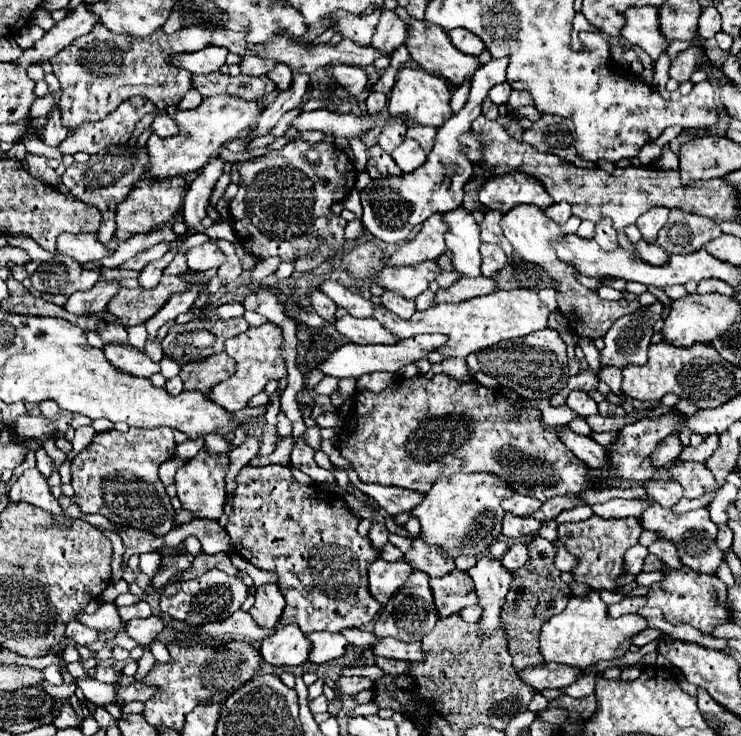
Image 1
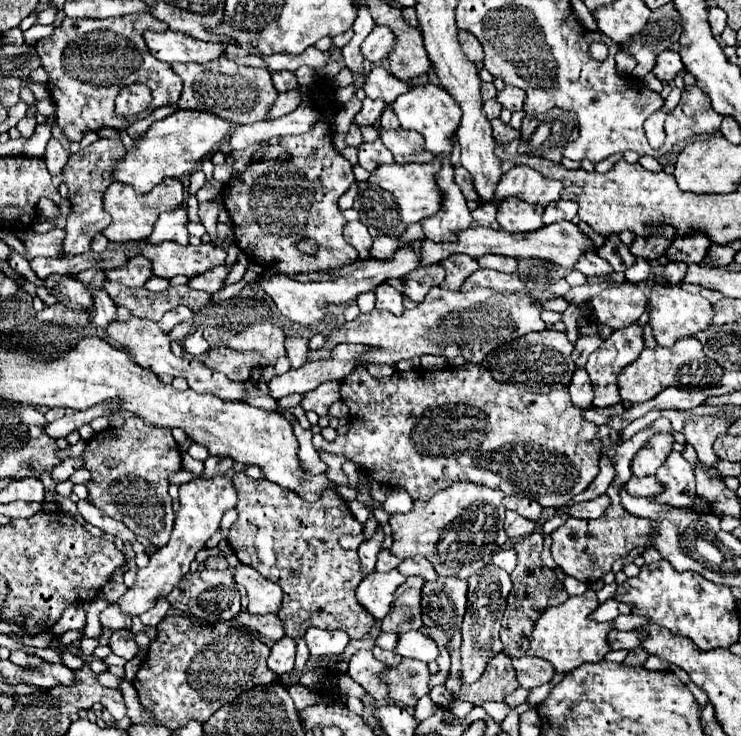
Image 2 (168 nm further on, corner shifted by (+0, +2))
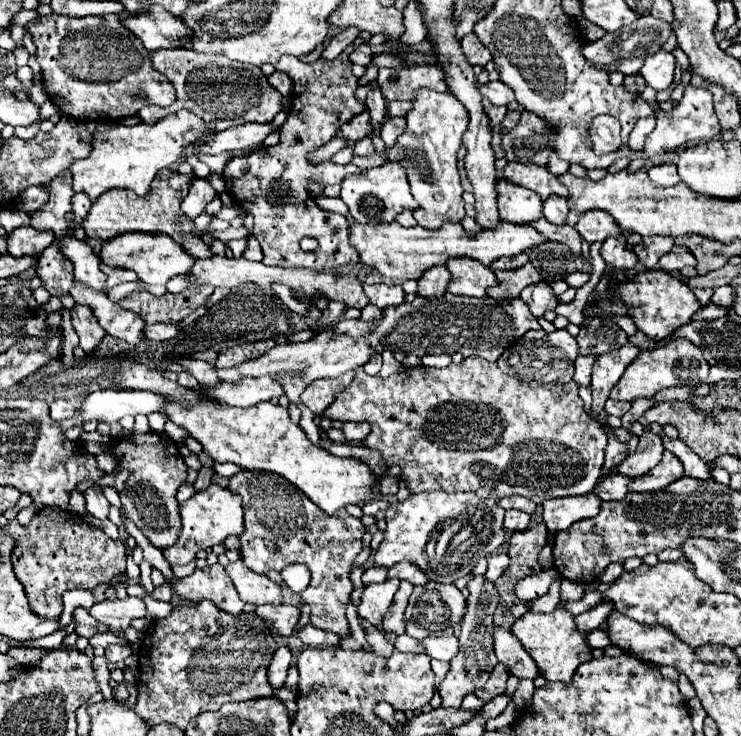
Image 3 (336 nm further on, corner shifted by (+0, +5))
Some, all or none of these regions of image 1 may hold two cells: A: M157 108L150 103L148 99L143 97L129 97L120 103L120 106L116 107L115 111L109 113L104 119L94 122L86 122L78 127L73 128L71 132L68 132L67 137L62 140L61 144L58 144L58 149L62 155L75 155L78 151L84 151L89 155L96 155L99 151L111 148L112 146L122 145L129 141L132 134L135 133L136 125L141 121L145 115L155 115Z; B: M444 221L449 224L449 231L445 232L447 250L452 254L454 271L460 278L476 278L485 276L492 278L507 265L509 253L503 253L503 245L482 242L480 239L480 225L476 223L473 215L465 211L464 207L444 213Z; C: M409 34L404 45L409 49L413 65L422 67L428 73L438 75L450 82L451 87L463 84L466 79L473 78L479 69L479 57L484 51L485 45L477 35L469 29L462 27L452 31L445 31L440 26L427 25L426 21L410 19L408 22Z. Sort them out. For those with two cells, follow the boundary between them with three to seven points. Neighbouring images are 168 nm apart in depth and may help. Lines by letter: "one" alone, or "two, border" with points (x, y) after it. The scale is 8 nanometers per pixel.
A: one
B: two, border (481, 241), (479, 251), (481, 259), (480, 272), (482, 274)
C: two, border (448, 31), (447, 34), (454, 46), (462, 52), (477, 56)

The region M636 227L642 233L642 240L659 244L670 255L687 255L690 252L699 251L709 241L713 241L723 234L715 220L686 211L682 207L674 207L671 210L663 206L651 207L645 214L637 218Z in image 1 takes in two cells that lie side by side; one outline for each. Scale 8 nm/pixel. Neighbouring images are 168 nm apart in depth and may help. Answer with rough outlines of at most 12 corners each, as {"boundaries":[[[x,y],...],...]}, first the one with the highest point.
{"boundaries":[[[651,207],[637,218],[642,240],[656,243],[668,207]],[[674,207],[656,244],[670,255],[699,251],[723,232],[715,220]]]}

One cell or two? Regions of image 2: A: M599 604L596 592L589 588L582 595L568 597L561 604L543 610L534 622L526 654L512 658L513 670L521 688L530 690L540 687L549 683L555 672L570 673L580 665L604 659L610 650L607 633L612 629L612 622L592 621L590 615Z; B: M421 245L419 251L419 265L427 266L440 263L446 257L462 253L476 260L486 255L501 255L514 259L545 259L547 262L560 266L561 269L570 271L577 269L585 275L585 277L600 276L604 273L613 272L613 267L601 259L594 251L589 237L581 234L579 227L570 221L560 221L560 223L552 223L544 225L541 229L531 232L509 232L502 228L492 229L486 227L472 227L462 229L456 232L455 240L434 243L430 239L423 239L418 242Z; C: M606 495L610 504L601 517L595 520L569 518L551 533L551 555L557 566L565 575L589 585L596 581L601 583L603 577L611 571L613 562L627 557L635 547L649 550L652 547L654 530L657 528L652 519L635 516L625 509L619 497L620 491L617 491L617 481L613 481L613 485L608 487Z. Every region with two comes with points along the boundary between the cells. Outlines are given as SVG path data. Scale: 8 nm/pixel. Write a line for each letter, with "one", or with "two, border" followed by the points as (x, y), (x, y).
A: two, border (526, 654), (545, 659), (555, 671)
B: two, border (594, 251), (585, 251), (576, 260), (574, 268)
C: one

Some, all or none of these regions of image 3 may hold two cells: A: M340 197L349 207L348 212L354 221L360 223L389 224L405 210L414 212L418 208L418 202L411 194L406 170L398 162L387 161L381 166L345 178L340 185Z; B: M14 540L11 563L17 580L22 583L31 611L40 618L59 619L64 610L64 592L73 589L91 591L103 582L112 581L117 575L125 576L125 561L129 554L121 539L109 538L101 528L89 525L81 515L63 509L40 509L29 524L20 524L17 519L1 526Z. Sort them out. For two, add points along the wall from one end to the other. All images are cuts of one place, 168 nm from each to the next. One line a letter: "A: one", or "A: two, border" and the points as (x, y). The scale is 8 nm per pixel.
A: one
B: one

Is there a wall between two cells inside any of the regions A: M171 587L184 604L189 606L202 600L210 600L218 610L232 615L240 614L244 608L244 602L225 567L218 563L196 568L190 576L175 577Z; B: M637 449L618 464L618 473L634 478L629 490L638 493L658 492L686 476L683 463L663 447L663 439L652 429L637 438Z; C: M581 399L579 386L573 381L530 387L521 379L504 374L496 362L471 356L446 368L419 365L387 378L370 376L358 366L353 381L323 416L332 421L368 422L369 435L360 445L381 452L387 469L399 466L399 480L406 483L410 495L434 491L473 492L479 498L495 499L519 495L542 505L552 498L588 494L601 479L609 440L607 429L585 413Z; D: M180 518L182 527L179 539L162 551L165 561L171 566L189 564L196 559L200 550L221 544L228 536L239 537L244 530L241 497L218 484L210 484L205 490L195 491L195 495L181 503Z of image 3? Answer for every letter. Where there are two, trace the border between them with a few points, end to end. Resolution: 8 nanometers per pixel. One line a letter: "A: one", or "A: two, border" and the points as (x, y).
A: one
B: two, border (666, 449), (661, 454), (660, 460), (651, 469), (634, 479)
C: one
D: one

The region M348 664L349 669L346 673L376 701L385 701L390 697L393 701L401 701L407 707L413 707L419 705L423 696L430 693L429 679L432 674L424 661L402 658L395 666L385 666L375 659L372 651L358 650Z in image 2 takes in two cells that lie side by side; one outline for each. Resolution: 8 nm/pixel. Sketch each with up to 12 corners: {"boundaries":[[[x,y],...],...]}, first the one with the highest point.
{"boundaries":[[[358,650],[346,672],[376,701],[388,697],[378,678],[385,667],[372,651]],[[402,658],[378,678],[407,707],[430,693],[429,667]]]}

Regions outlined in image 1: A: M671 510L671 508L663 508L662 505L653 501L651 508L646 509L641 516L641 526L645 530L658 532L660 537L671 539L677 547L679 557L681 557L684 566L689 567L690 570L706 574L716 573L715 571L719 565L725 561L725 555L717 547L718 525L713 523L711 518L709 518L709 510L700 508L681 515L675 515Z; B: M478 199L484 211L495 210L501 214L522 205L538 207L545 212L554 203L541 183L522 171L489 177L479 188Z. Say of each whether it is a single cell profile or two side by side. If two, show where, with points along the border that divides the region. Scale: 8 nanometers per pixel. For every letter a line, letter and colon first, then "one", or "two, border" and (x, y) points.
A: one
B: one

